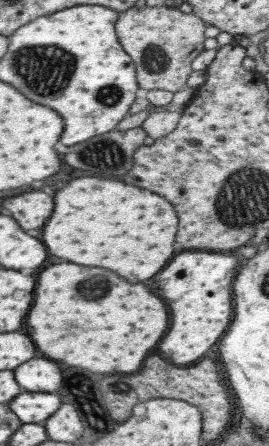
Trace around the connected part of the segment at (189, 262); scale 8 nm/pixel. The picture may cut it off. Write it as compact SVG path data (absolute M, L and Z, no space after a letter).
M182 252L156 276L156 284L170 310L170 328L160 342L160 352L174 364L202 359L224 334L232 320L232 288L242 258L229 252Z

